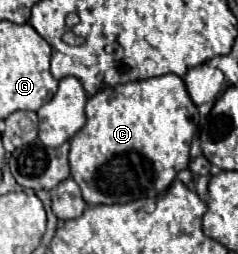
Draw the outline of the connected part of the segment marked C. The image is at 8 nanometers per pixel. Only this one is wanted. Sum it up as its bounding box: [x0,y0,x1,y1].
[69,73,199,205]

